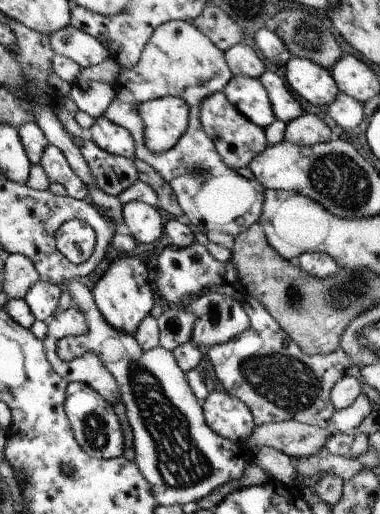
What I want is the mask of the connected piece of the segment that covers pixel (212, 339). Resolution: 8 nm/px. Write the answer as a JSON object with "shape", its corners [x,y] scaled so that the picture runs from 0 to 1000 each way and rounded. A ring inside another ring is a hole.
{"shape":[[[545,568],[484,603],[513,611],[516,626],[497,663],[518,677],[555,679],[592,669],[658,638],[639,591],[597,572]]]}

